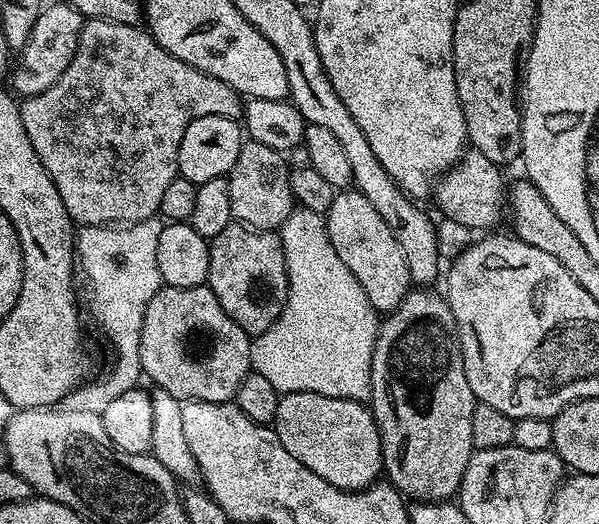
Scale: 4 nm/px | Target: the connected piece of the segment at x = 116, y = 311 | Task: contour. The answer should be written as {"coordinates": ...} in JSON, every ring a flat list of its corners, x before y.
{"coordinates":[[153,218,127,226,86,224,77,231,78,268,83,279,84,276,88,279,88,288,92,291,92,312,105,338,116,351,116,361,105,374,104,380,89,379,75,388,68,396,67,407,102,413,106,406,110,406,110,402,114,402,114,398,118,398,118,394,126,394,126,390,141,383,142,318,146,318,146,306,150,306,150,298,154,298,162,286,158,274,158,234,161,227,161,221]]}

